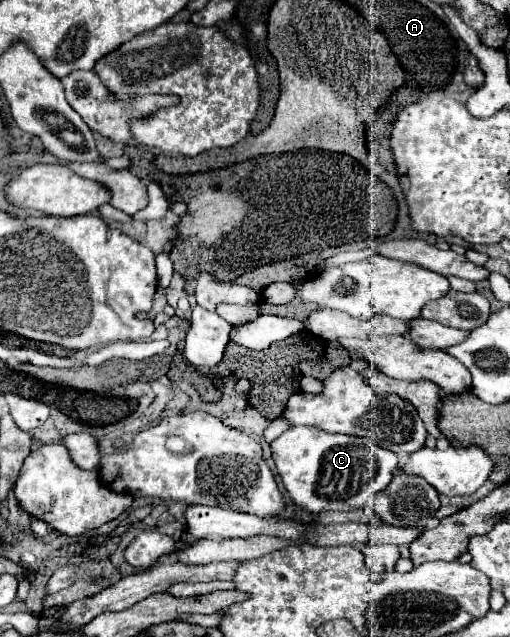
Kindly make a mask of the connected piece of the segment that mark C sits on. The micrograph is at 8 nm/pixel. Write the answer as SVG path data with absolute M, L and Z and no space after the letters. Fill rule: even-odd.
M296 425L284 431L270 447L292 503L314 515L364 507L376 493L388 487L398 469L398 455L374 445L368 437L326 433L310 425Z

